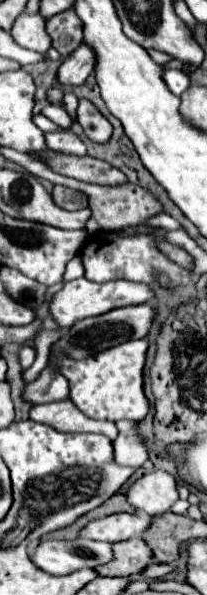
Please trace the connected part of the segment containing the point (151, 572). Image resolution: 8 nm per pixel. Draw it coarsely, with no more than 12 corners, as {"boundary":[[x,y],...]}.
{"boundary":[[147,565],[143,577],[159,579],[173,571],[171,565]]}

